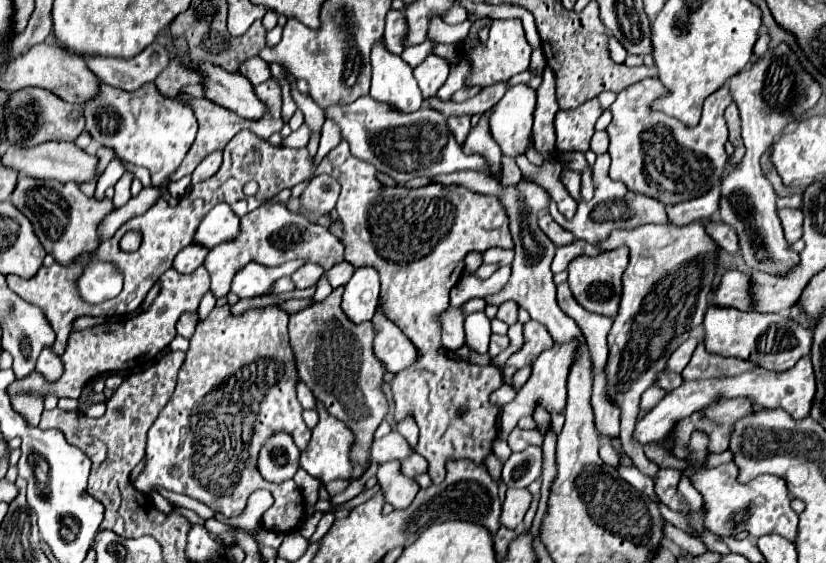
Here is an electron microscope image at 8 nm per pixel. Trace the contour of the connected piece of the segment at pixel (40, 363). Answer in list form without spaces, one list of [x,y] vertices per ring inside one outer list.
[[[45,346],[39,354],[39,360],[37,360],[37,372],[53,372],[53,374],[47,374],[49,380],[57,380],[63,372],[63,362],[61,362],[61,356],[53,352],[51,346]]]

